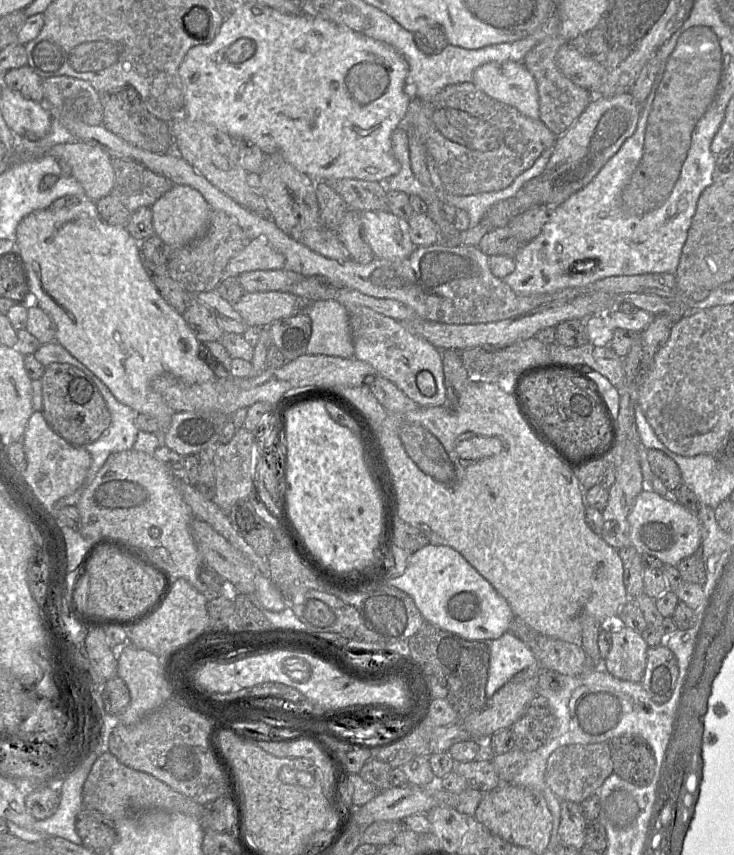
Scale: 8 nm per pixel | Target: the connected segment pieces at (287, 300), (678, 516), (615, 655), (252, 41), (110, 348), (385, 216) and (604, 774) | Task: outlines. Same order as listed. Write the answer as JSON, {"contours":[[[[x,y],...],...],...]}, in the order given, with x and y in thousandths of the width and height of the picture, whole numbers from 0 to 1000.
{"contours":[[[[362,340],[332,343],[316,357],[335,381],[368,381],[377,374],[417,365],[422,351],[394,342]]],[[[887,571],[868,580],[856,602],[858,636],[872,648],[884,648],[903,661],[921,662],[928,655],[954,646],[956,618],[951,602],[924,587],[896,579]]],[[[834,731],[834,756],[822,772],[822,782],[850,796],[873,798],[883,754],[871,739],[850,731]]],[[[326,2],[320,6],[319,14],[305,23],[287,50],[262,55],[256,60],[244,78],[244,88],[251,108],[249,135],[264,142],[290,146],[315,160],[332,161],[361,180],[379,178],[406,200],[429,212],[480,208],[523,214],[546,198],[534,177],[533,158],[545,146],[563,113],[556,97],[557,77],[537,56],[500,43],[493,37],[481,36],[424,15],[392,18],[349,2]]],[[[114,232],[98,242],[82,246],[59,244],[33,254],[22,267],[22,291],[31,305],[40,326],[41,343],[48,347],[48,356],[56,360],[75,378],[75,399],[86,405],[99,418],[132,440],[166,473],[189,483],[211,488],[217,495],[218,510],[228,504],[237,482],[222,464],[207,455],[207,444],[222,436],[233,436],[253,449],[274,449],[290,446],[292,435],[271,420],[272,399],[255,380],[247,367],[241,366],[217,344],[204,326],[189,292],[189,284],[174,273],[172,264],[150,263],[142,260],[132,248],[129,236]]],[[[489,247],[496,278],[511,302],[541,305],[565,292],[556,258],[533,247]]],[[[830,869],[774,871],[757,876],[747,887],[743,915],[752,927],[766,937],[793,939],[811,929],[835,904]]]]}

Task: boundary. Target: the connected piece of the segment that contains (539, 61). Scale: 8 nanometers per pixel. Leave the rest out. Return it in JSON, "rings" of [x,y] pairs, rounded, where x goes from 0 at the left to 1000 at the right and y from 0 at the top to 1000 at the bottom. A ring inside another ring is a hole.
{"rings":[[[766,43],[743,44],[714,67],[711,75],[726,88],[734,111],[736,140],[757,158],[768,157],[792,135],[808,113],[807,108],[782,98],[760,80],[757,63],[774,48]]]}

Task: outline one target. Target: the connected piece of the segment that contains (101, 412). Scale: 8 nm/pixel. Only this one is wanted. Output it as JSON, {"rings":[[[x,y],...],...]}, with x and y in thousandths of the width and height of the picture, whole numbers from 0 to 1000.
{"rings":[[[93,425],[61,429],[57,449],[57,484],[68,501],[102,522],[134,515],[151,496],[151,484],[129,448],[112,433]]]}

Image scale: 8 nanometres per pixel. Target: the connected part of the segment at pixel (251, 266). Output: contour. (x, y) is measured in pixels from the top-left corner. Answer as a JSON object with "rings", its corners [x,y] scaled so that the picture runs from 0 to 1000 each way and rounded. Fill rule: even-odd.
{"rings":[[[360,277],[343,280],[335,289],[317,299],[307,312],[305,324],[324,324],[346,316],[381,316],[388,312],[388,301],[376,294]]]}

